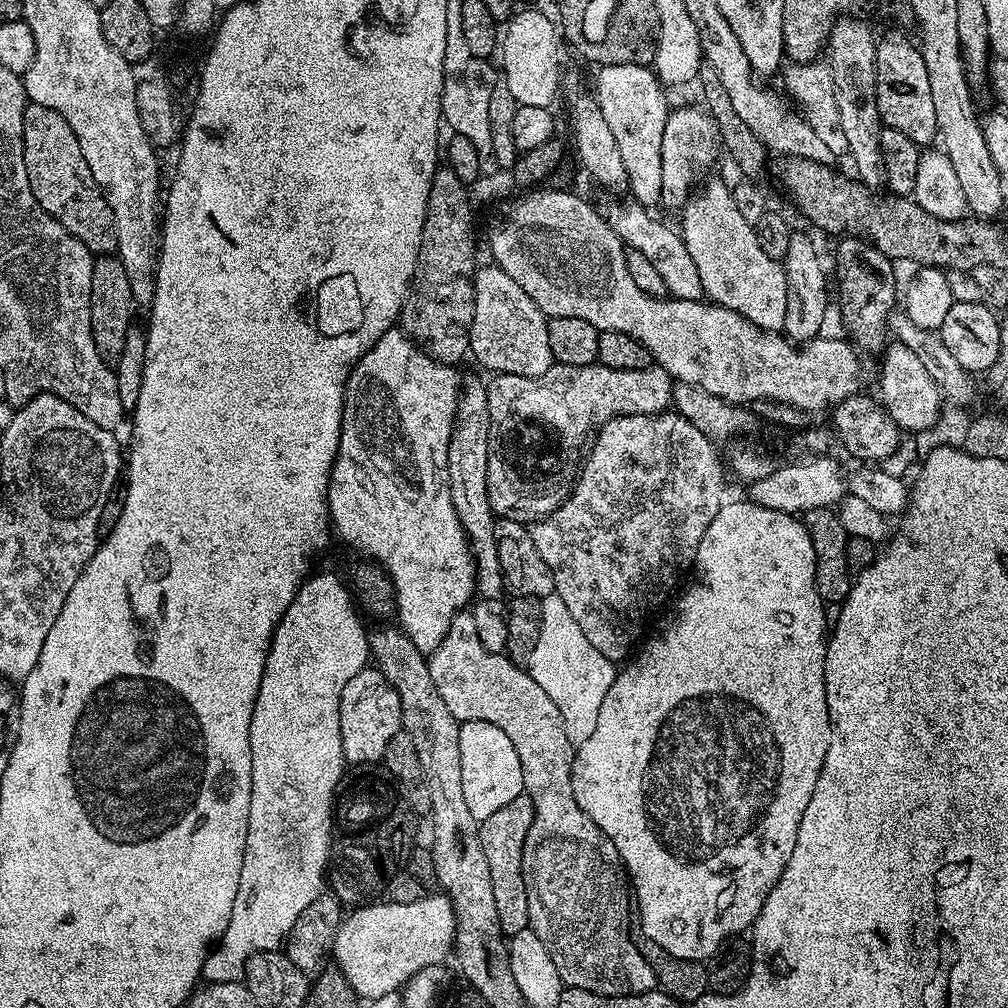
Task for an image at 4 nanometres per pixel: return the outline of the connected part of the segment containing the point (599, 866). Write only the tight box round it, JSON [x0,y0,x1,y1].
[427,611,657,996]

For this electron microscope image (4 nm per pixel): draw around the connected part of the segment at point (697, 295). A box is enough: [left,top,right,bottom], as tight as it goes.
[610,202,705,300]

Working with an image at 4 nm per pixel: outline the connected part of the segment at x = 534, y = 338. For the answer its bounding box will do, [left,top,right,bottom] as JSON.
[468,266,553,376]

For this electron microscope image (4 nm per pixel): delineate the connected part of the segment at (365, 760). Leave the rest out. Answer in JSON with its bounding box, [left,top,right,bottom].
[340,668,402,766]

